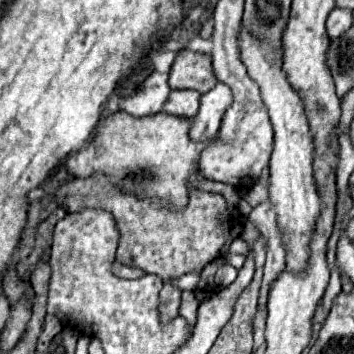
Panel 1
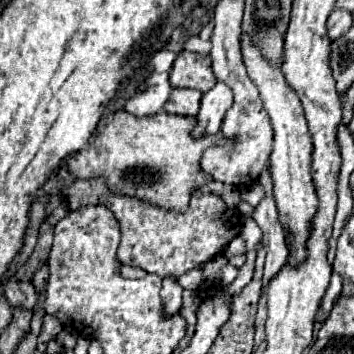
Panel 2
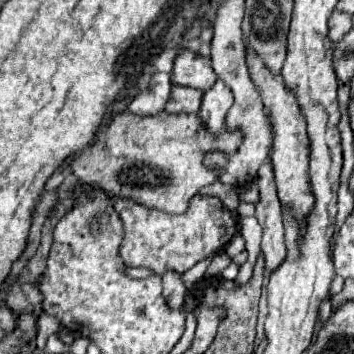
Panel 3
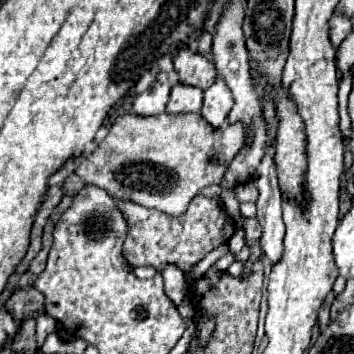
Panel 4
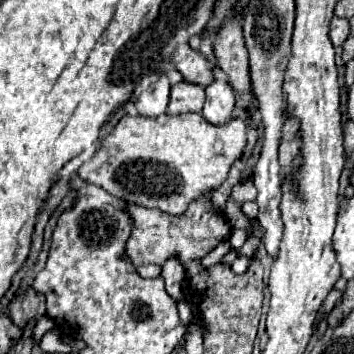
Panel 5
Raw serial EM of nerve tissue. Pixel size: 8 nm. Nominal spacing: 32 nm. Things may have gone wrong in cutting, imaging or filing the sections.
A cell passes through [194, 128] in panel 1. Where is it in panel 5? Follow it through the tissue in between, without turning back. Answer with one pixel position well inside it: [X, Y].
[220, 99]

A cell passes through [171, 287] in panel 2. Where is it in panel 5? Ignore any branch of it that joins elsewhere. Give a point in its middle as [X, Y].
[174, 274]

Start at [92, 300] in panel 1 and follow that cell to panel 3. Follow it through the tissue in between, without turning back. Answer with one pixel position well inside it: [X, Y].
[86, 286]

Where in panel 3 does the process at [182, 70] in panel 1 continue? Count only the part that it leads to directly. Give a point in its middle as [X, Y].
[191, 69]

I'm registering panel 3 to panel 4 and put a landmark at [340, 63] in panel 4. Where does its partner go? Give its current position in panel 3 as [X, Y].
[340, 63]

